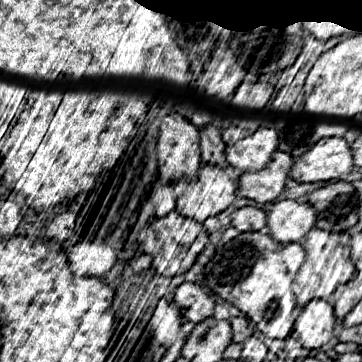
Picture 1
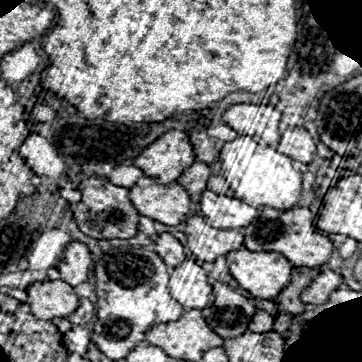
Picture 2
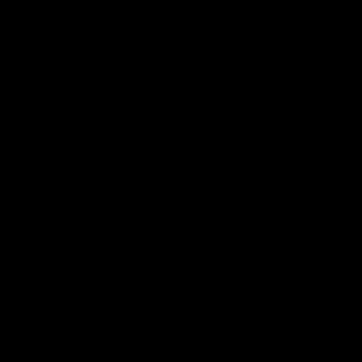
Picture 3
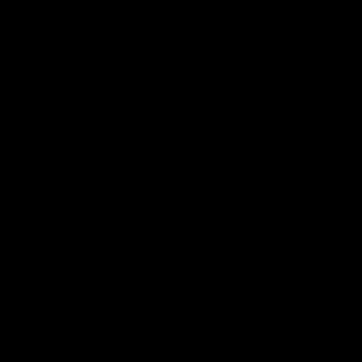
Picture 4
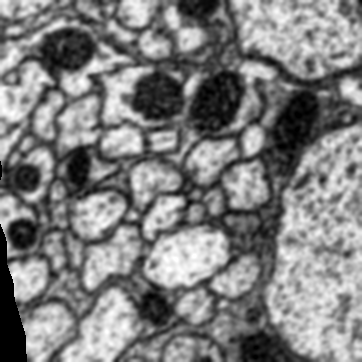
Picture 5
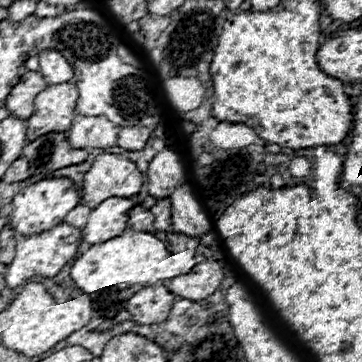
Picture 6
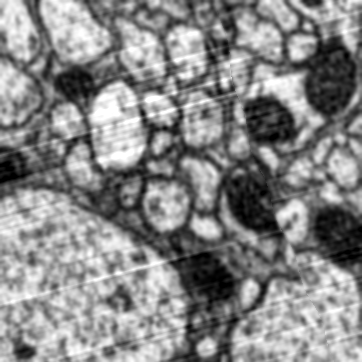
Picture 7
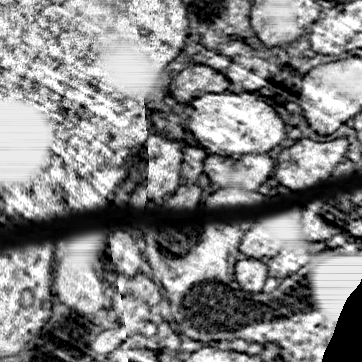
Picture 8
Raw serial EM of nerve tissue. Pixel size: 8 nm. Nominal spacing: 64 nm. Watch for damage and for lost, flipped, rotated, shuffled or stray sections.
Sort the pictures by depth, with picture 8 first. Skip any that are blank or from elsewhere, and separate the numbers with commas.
8, 7, 6, 5, 2, 1

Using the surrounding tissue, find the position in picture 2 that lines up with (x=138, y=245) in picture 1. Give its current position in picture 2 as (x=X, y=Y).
(x=80, y=183)

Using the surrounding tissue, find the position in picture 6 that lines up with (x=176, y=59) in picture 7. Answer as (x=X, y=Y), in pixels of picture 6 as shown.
(x=46, y=216)

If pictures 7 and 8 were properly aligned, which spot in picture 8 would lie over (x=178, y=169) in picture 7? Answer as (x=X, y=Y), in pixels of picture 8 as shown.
(x=186, y=185)

